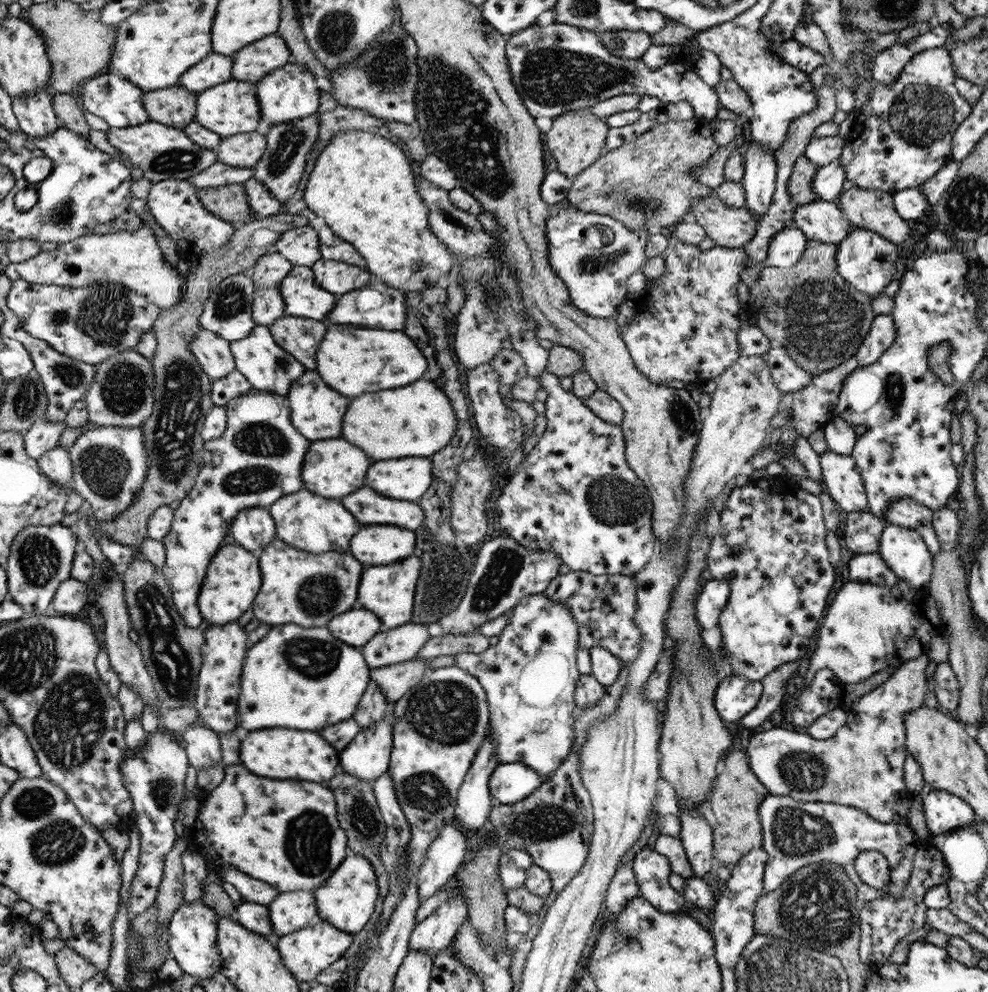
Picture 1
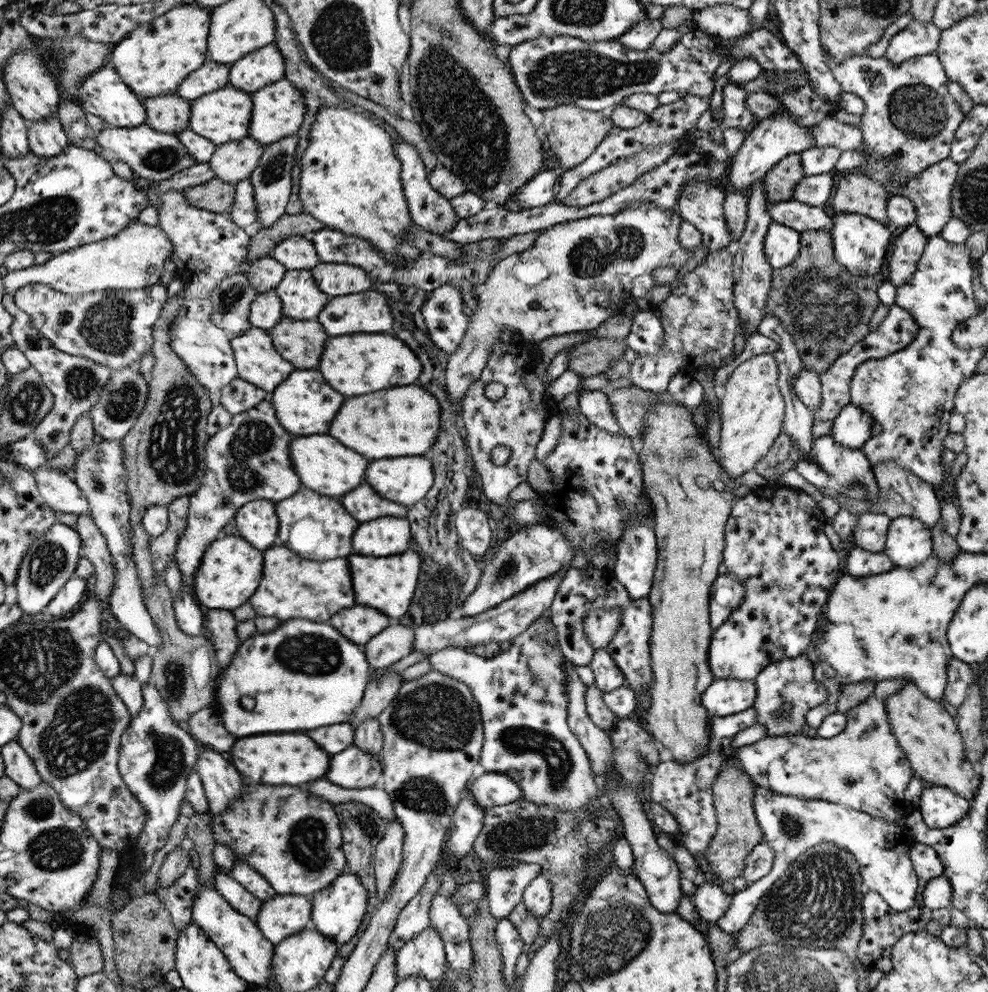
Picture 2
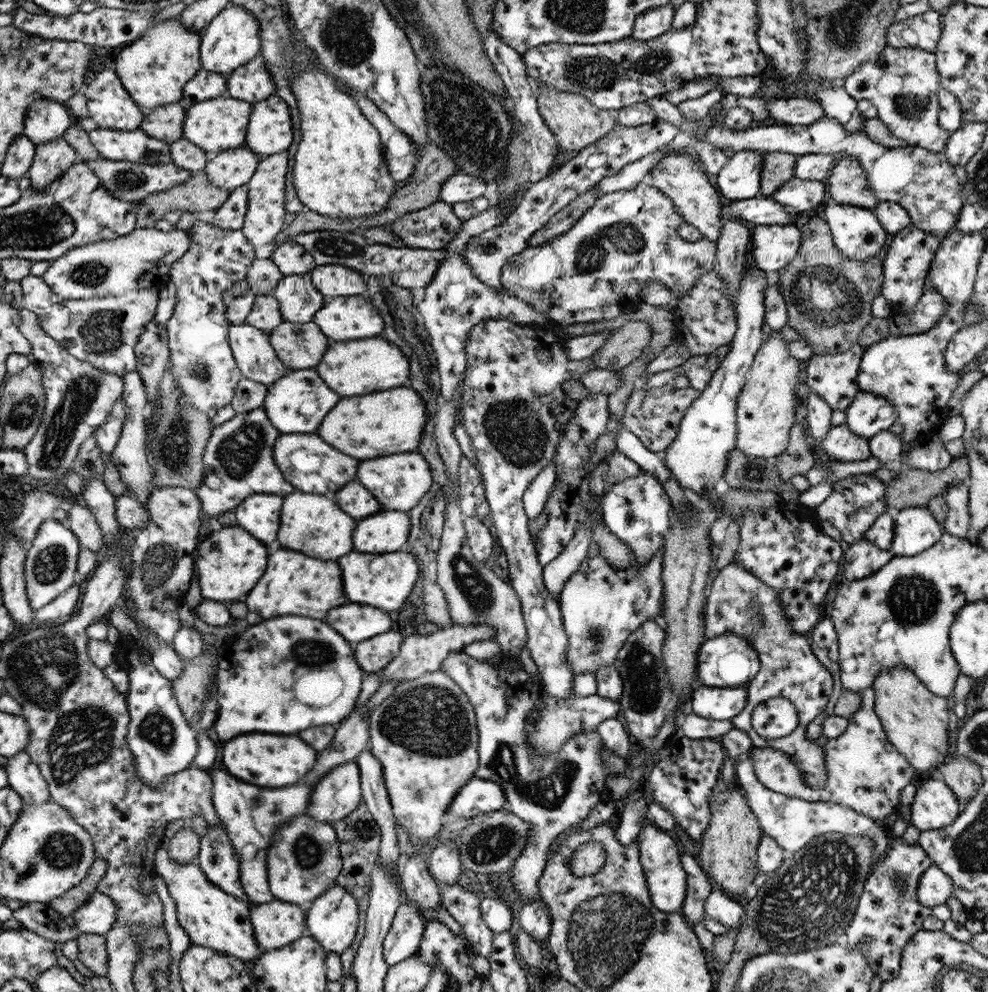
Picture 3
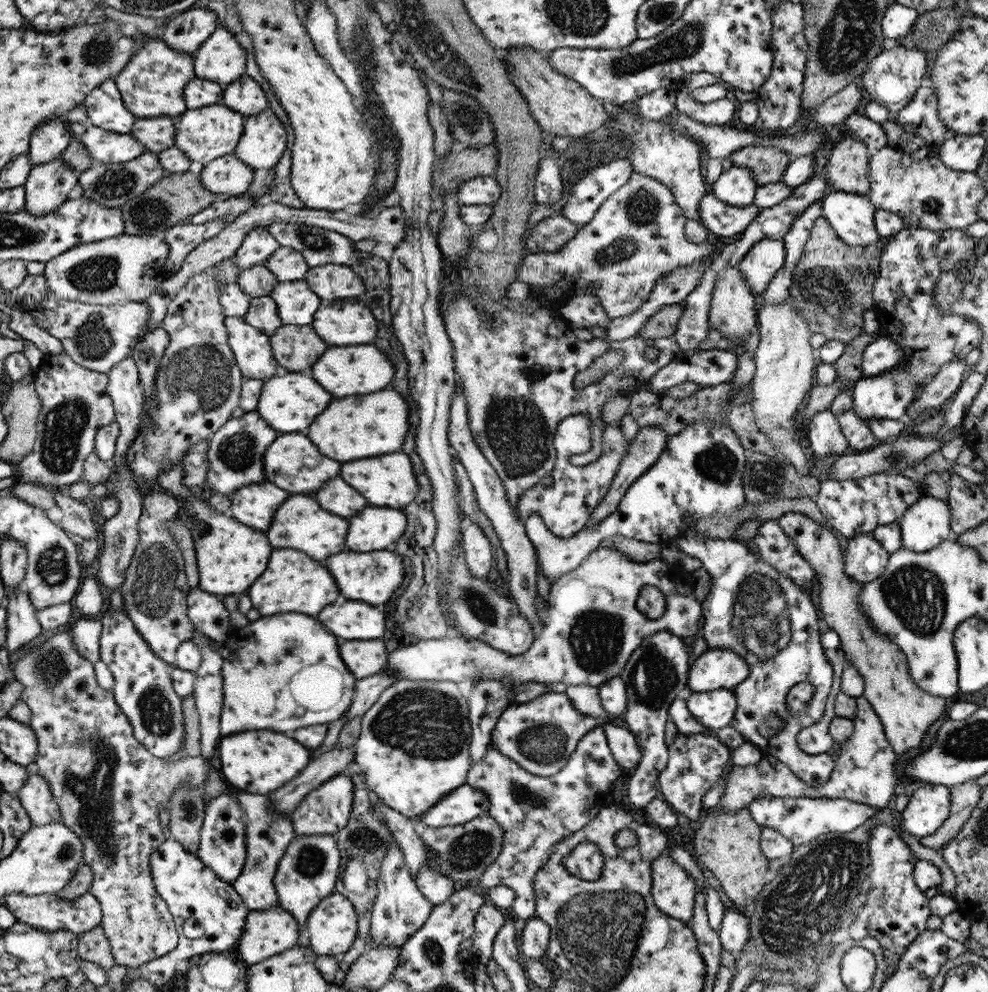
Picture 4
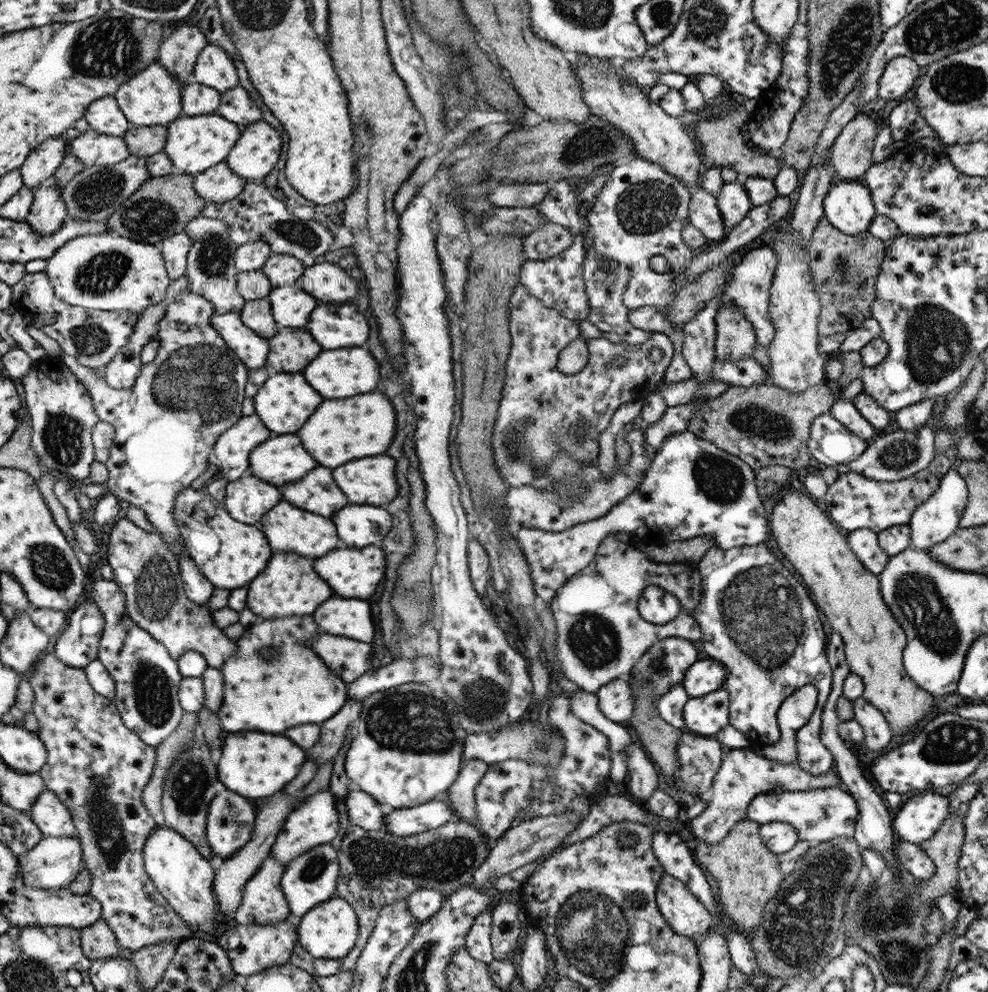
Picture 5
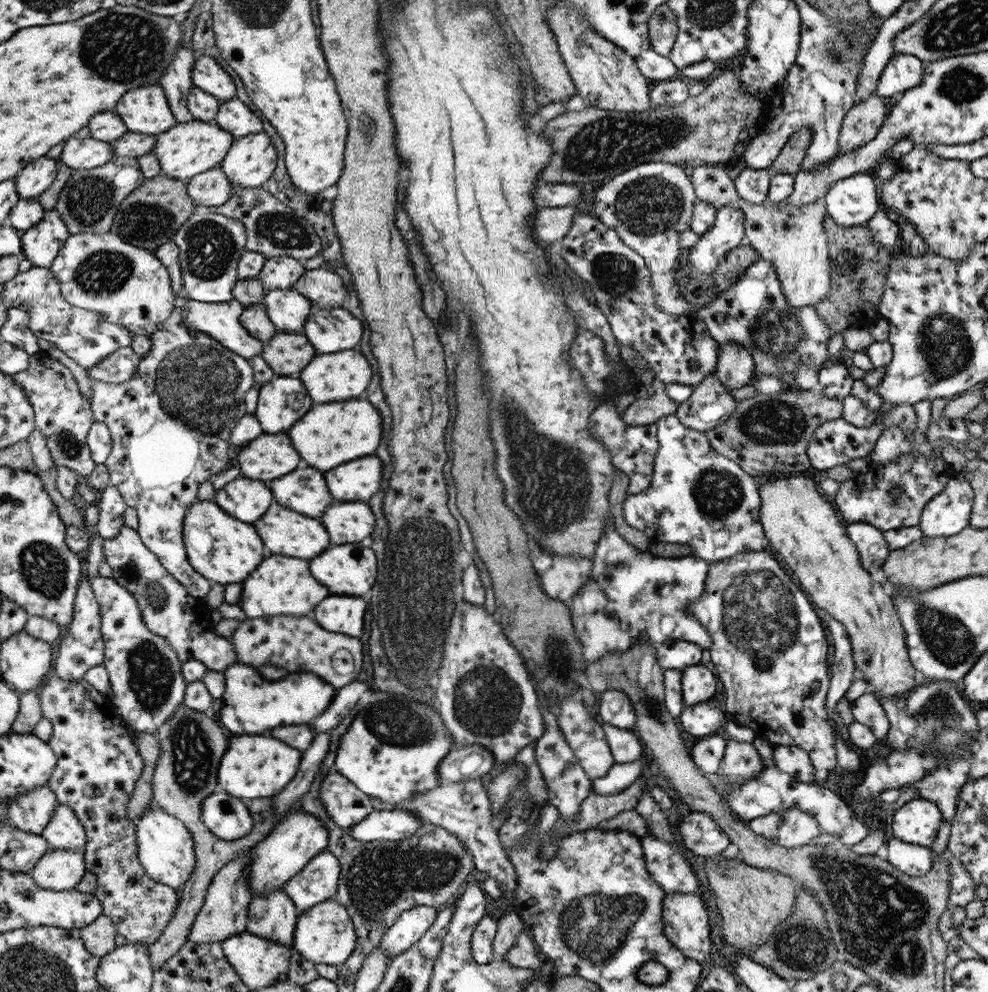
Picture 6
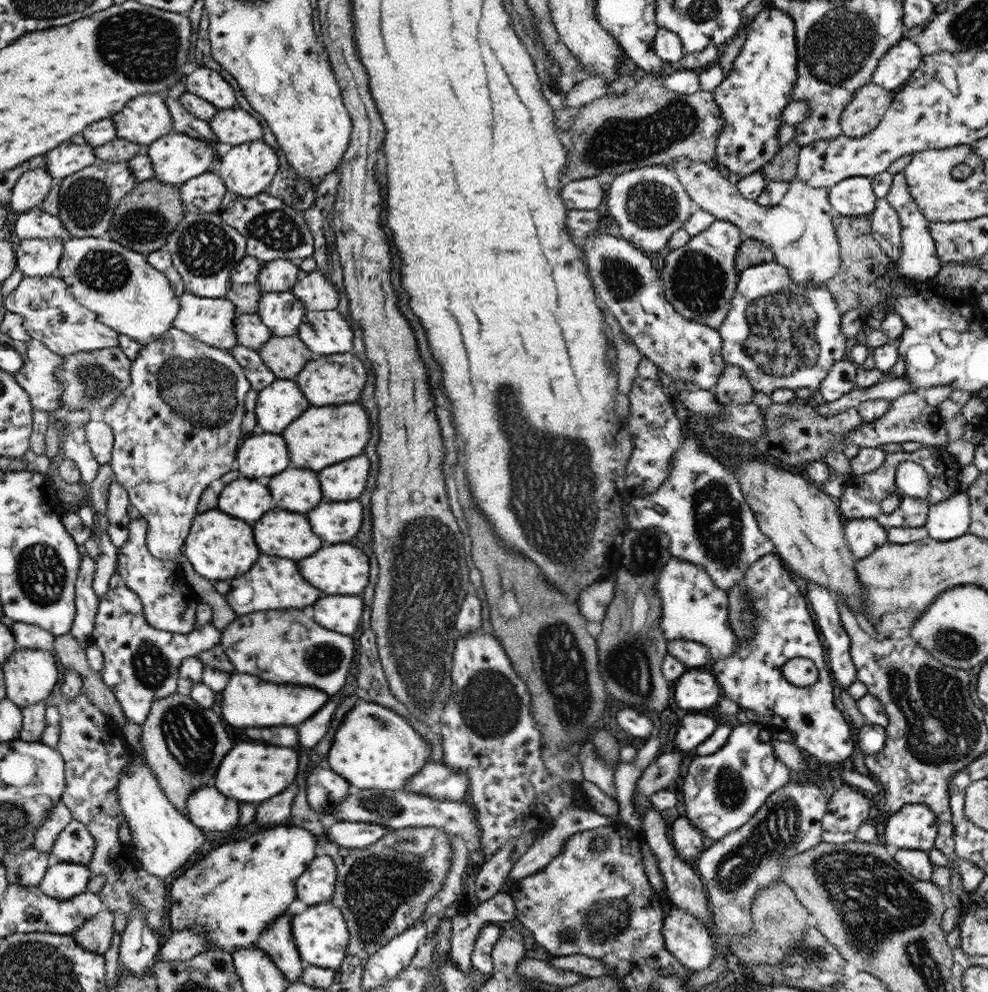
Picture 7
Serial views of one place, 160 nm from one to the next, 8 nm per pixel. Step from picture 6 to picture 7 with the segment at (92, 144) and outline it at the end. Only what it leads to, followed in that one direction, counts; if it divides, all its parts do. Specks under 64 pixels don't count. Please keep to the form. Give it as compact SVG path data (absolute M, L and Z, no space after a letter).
M66 142L44 154L44 167L49 170L53 178L63 179L85 169L87 166L94 164L94 162L98 162L94 148L94 146L87 143L86 145L78 145Z

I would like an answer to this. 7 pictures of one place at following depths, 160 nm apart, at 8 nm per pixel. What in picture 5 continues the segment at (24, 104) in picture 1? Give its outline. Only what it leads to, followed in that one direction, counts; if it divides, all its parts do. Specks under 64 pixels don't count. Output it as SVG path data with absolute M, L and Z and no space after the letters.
M51 179L33 189L35 194L33 206L26 221L41 236L54 234L68 218L61 188L62 186L55 186Z

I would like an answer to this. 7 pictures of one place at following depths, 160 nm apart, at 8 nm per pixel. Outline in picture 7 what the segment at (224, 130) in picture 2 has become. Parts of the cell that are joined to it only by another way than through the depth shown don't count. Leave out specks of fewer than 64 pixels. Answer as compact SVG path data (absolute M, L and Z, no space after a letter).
M175 131L158 138L157 141L145 148L145 152L153 162L154 178L166 185L178 186L191 178L213 170L213 164L218 156L214 143L202 138L194 138L193 135L176 133Z

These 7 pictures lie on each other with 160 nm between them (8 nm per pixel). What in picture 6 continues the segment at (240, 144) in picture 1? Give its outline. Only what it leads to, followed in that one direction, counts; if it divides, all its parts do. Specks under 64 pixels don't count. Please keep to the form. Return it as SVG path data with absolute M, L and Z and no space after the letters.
M220 166L197 174L187 182L188 193L198 206L222 206L237 190Z

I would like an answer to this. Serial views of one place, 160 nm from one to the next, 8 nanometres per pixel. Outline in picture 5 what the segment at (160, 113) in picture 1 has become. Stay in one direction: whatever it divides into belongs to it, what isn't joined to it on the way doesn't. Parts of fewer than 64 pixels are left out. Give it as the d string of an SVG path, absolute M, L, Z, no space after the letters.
M132 125L122 137L128 143L132 156L149 157L163 150L166 144L167 133L167 126Z

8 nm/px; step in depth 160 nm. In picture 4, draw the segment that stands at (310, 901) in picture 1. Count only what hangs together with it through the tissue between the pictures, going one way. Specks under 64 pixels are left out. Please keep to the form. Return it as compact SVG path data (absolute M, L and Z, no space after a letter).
M279 904L268 909L250 911L246 918L244 932L241 934L241 944L233 951L248 967L265 962L266 959L277 957L297 946L300 934L300 923L285 907Z

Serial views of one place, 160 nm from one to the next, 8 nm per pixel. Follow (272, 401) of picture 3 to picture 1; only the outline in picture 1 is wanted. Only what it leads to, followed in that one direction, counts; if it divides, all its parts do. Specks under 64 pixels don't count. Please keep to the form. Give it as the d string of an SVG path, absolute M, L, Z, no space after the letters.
M306 370L306 378L302 382L294 382L290 392L286 395L292 411L292 423L300 434L312 440L324 440L324 438L338 438L342 428L342 416L348 408L348 398L342 394L336 394L320 376L318 372Z

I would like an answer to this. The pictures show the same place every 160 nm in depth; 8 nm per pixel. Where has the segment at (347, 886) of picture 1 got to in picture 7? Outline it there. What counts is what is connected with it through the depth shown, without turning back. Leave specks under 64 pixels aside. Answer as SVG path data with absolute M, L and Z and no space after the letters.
M321 903L308 907L301 914L293 915L293 934L301 961L312 966L337 970L346 958L350 935L340 909L334 903Z

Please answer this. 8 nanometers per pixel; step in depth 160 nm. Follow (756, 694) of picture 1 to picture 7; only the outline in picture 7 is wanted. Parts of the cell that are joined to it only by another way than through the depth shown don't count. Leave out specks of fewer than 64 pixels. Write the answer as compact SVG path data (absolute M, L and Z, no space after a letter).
M688 712L678 724L674 744L678 750L694 751L698 745L712 737L720 725L714 717Z

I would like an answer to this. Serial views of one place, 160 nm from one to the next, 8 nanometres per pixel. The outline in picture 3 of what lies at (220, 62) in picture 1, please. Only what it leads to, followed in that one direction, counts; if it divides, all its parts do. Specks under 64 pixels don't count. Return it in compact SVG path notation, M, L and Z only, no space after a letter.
M202 67L197 76L185 85L184 97L181 103L185 107L192 106L194 102L204 102L211 98L226 94L227 79L219 72L210 72Z

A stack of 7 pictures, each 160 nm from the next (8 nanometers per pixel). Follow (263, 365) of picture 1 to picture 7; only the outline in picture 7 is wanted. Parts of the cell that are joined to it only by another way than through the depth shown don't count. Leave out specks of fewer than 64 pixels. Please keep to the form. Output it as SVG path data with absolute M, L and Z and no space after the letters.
M184 293L180 298L180 312L173 322L174 328L186 331L194 339L201 343L206 343L210 347L220 347L222 349L234 349L238 345L236 330L237 309L235 303L224 298L204 298L195 294Z

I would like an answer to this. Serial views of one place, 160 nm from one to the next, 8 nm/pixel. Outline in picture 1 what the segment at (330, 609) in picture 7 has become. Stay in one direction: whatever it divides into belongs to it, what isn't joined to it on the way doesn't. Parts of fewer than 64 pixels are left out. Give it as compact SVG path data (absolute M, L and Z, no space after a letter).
M359 606L358 608L360 610L338 614L338 618L334 617L334 622L330 620L327 627L342 642L355 647L363 647L384 629L384 624L373 611Z

